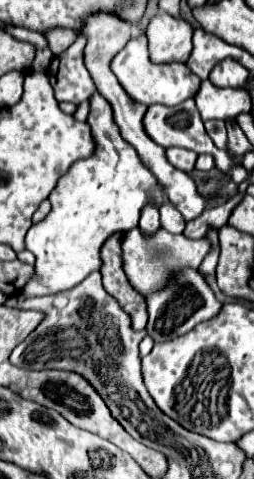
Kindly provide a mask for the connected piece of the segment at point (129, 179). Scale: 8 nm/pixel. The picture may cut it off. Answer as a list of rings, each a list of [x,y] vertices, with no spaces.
[[[95,93],[91,99],[91,113],[87,123],[91,125],[97,141],[97,153],[89,159],[73,163],[73,167],[57,181],[49,195],[51,211],[41,223],[33,223],[25,245],[37,257],[35,273],[25,283],[25,297],[41,297],[59,293],[81,283],[89,273],[101,269],[101,245],[117,231],[129,231],[137,227],[141,209],[145,205],[163,205],[165,189],[153,177],[153,173],[141,163],[137,151],[119,135],[113,121],[113,109],[107,99]]]

